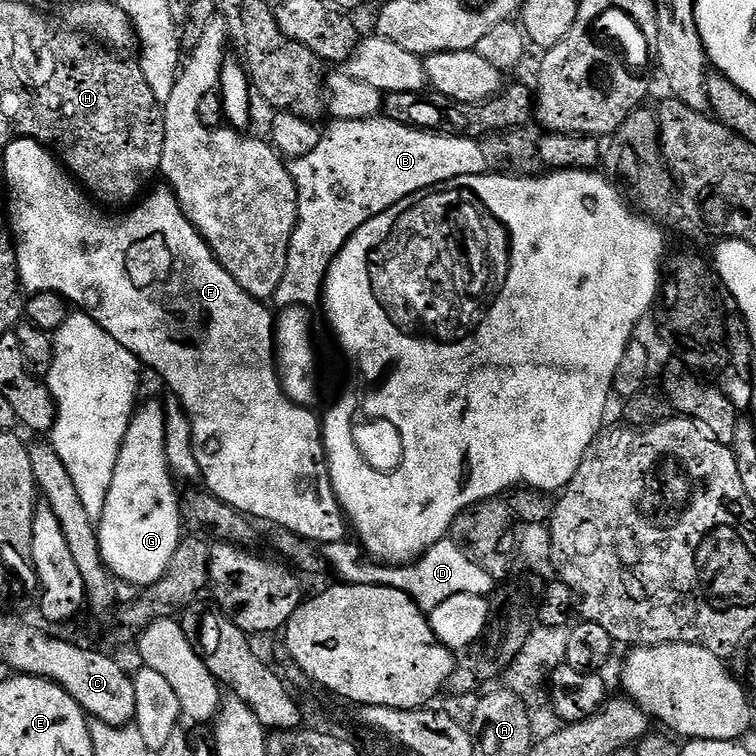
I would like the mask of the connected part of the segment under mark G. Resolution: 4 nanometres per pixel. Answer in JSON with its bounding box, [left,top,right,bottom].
[98,403,182,586]

